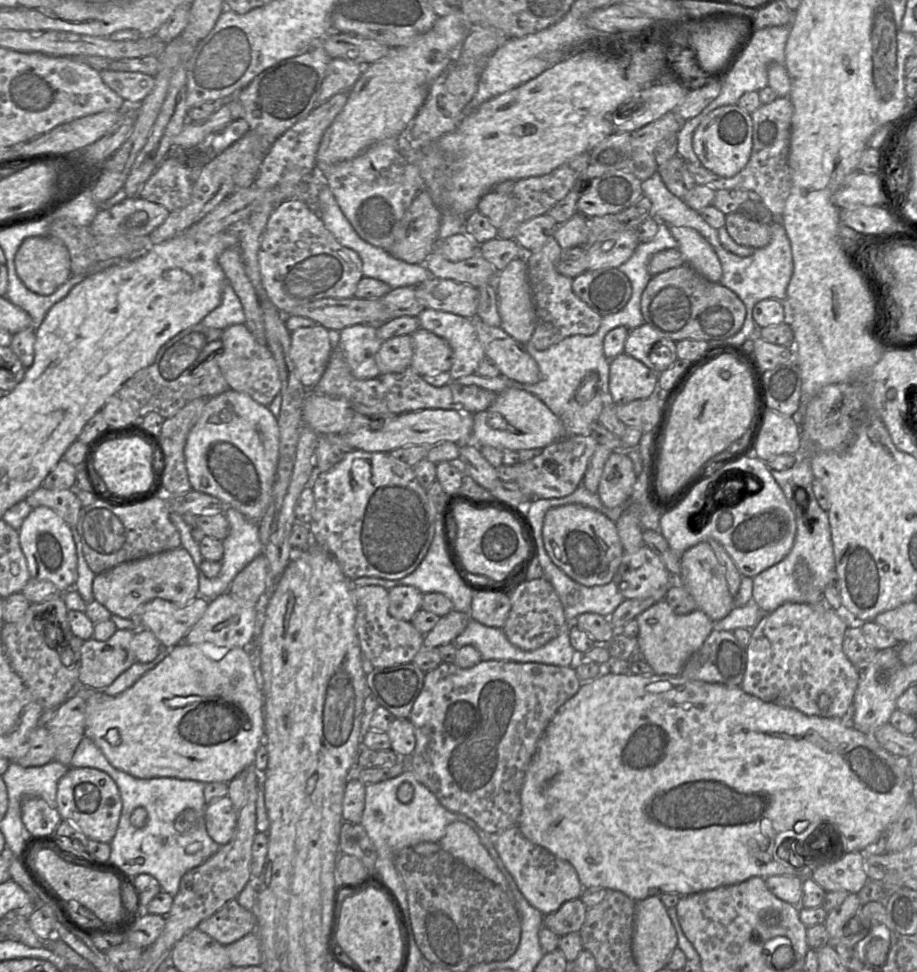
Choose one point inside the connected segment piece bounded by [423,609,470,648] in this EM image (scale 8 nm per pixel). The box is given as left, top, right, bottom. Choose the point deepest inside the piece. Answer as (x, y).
(451, 625)

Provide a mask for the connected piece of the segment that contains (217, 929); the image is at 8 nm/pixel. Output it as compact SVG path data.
M230 900L215 914L202 921L197 929L227 946L252 933L256 927L253 912L241 907L236 900Z

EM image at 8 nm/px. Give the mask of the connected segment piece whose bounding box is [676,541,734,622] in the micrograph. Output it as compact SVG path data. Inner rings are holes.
M700 542L683 552L680 576L676 579L692 596L697 609L703 611L713 622L723 619L734 608L734 597L728 589L725 569L708 542Z

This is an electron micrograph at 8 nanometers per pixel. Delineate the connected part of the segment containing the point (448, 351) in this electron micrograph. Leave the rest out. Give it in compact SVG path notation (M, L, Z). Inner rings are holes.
M419 328L411 334L413 356L410 367L420 376L449 372L453 352L446 340Z

